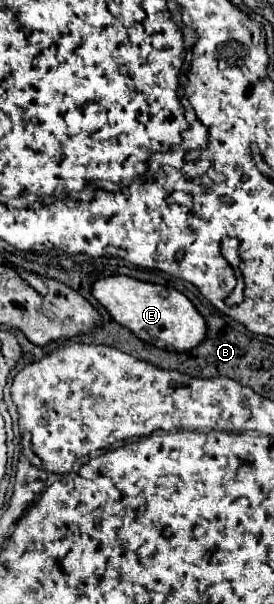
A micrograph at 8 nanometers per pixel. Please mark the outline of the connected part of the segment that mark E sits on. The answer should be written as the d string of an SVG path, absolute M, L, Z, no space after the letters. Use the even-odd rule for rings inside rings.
M108 276L92 284L92 296L108 310L112 320L128 328L140 340L172 350L190 350L200 344L200 340L206 338L206 322L194 304L176 290L166 290L166 296L160 292L160 286L130 276Z

